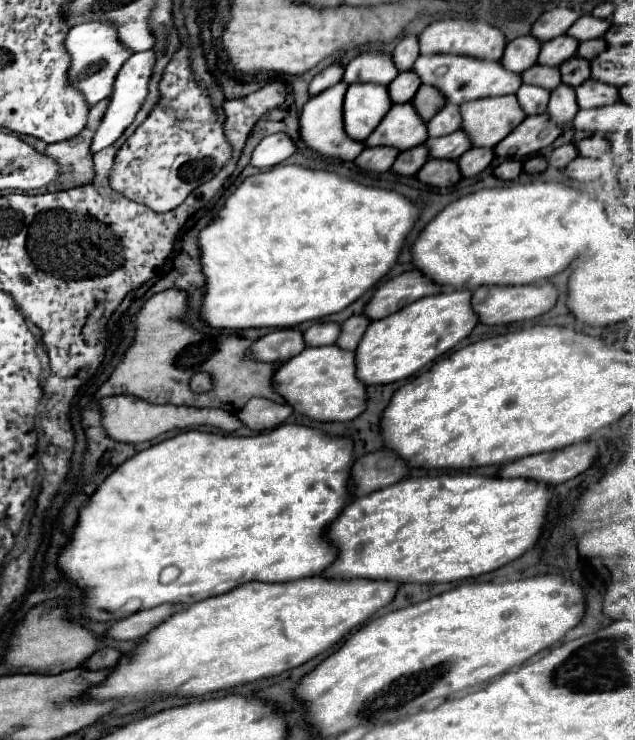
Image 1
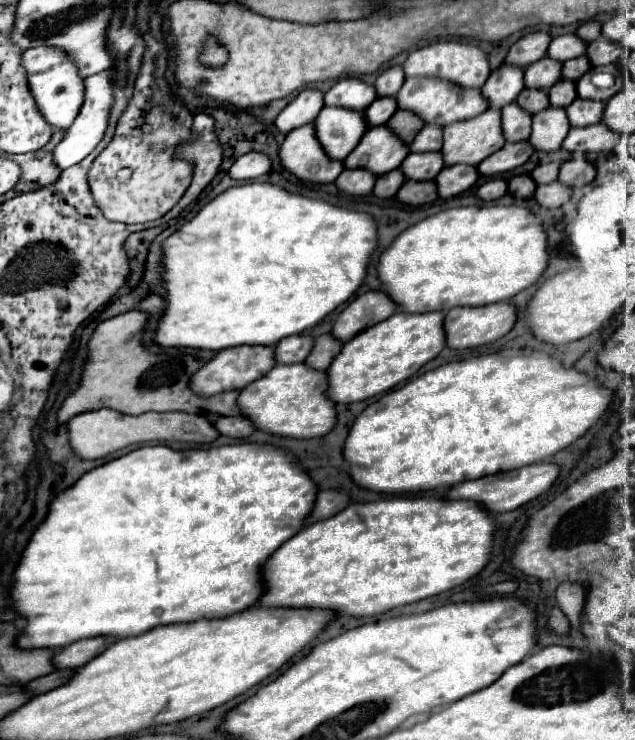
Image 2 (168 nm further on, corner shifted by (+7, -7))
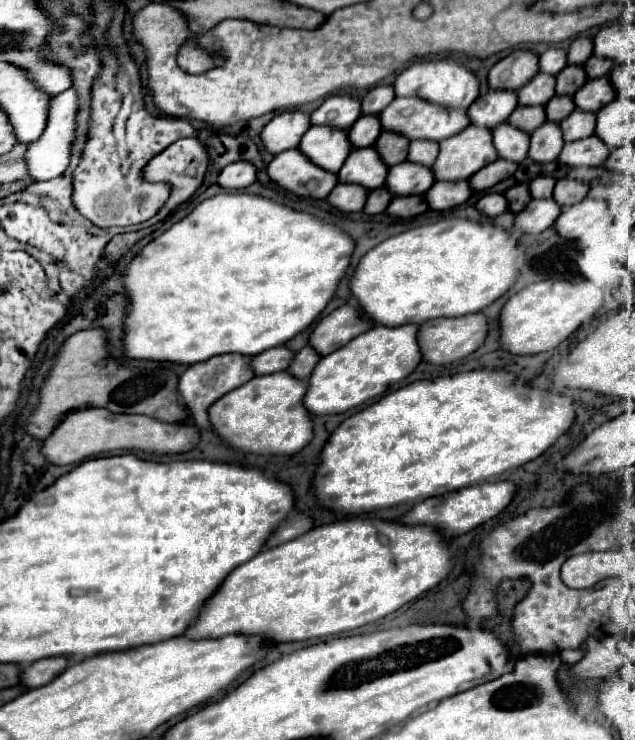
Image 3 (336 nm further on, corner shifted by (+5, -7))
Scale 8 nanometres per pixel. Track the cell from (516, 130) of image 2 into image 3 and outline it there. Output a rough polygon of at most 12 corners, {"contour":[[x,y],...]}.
{"contour":[[510,128],[494,130],[498,158],[520,164],[528,154],[528,138]]}

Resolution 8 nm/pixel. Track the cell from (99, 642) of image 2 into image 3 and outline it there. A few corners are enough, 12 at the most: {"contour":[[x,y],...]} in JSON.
{"contour":[[44,658],[22,668],[20,686],[40,688],[54,680],[66,658]]}

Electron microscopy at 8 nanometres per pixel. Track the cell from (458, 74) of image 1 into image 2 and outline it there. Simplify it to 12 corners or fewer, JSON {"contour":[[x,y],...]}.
{"contour":[[406,78],[398,108],[426,124],[468,120],[490,106],[480,88]]}

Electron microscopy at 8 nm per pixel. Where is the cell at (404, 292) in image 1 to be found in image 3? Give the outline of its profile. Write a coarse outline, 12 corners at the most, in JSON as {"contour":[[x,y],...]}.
{"contour":[[354,306],[316,324],[310,346],[328,356],[374,324]]}

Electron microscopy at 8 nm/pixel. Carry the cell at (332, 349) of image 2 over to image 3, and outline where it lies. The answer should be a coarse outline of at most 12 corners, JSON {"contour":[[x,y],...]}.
{"contour":[[304,346],[288,368],[288,374],[306,380],[320,356]]}

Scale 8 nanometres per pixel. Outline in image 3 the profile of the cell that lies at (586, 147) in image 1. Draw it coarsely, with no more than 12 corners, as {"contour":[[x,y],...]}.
{"contour":[[562,178],[554,186],[554,202],[572,206],[588,194],[586,184]]}

